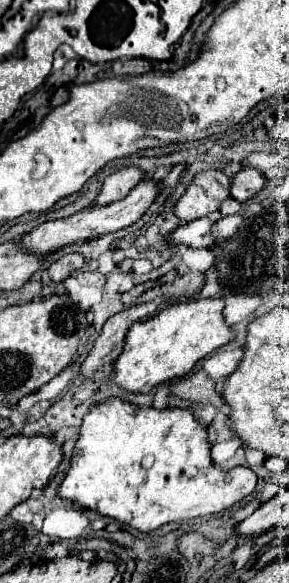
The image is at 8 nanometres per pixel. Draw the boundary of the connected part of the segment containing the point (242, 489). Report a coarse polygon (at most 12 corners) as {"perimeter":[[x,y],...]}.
{"perimeter":[[190,410],[86,414],[58,496],[138,532],[232,508]]}

